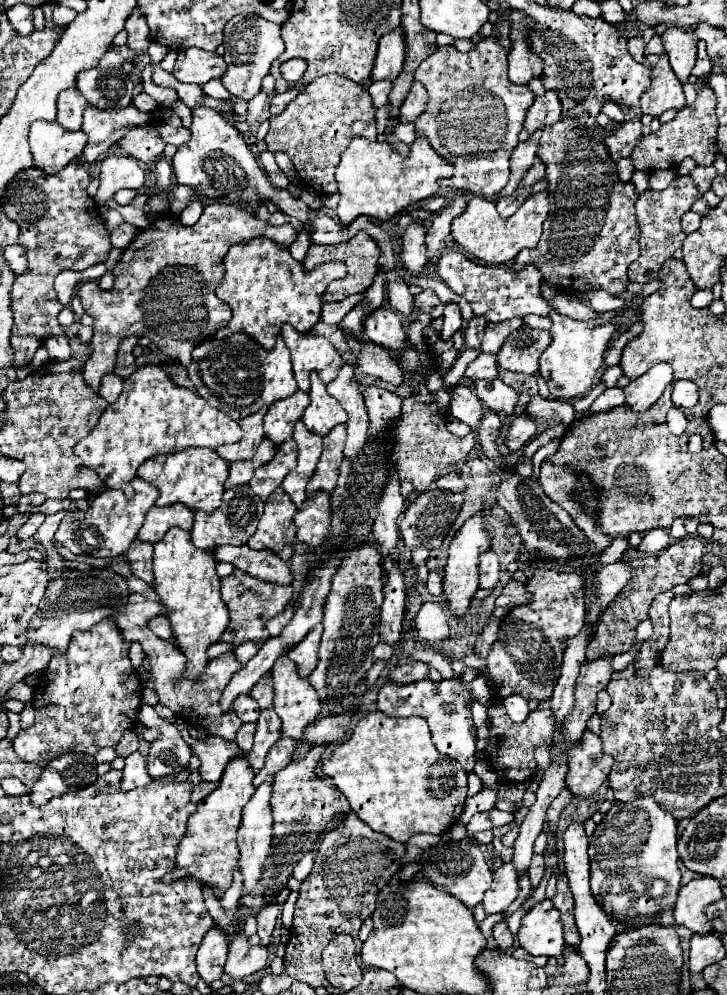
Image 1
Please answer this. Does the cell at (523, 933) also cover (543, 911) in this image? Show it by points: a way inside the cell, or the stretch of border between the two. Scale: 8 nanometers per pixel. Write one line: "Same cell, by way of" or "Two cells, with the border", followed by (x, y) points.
Same cell, by way of (532, 924)

